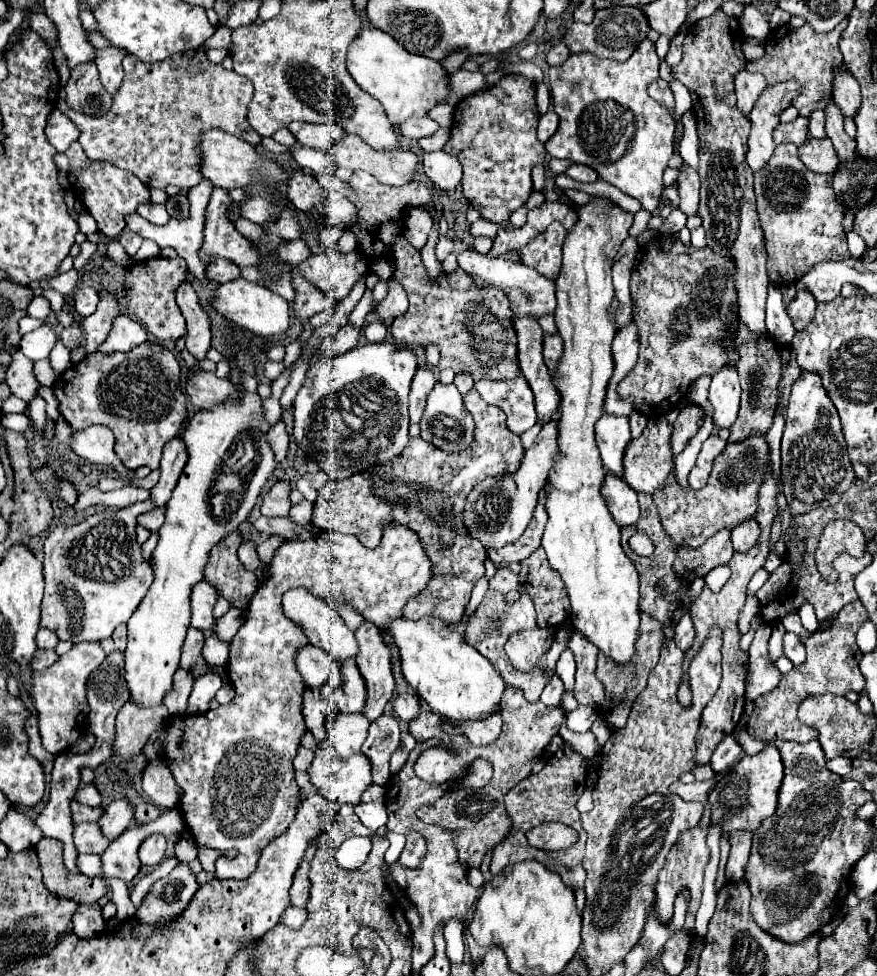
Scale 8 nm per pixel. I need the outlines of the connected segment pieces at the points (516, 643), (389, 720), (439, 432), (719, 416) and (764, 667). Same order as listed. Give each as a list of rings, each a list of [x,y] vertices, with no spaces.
[[[555,627],[517,631],[505,643],[505,653],[515,669],[535,669],[537,659],[555,641]]]
[[[381,715],[369,725],[369,737],[365,739],[361,751],[371,761],[373,783],[383,785],[389,781],[389,757],[399,745],[399,721],[393,715]]]
[[[437,383],[431,389],[431,393],[427,395],[427,405],[425,405],[419,427],[421,427],[421,439],[449,453],[459,453],[461,449],[467,449],[469,443],[473,441],[473,417],[469,417],[469,411],[463,409],[461,393],[457,391],[455,385]]]
[[[723,367],[713,375],[709,387],[709,403],[713,407],[713,425],[717,429],[731,429],[737,419],[739,397],[741,389],[737,381],[737,369]]]
[[[761,625],[755,631],[755,637],[749,649],[749,677],[745,685],[745,693],[749,701],[755,701],[759,695],[775,689],[777,681],[781,679],[781,673],[767,657],[769,637],[771,637],[771,627]]]

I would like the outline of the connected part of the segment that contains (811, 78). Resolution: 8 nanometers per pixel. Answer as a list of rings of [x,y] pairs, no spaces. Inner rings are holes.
[[[847,19],[843,23],[839,23],[829,33],[817,33],[809,25],[803,25],[803,27],[797,27],[797,29],[791,27],[791,25],[781,25],[767,35],[765,55],[761,59],[749,61],[745,69],[763,73],[769,85],[775,85],[777,81],[789,81],[789,79],[799,81],[803,93],[801,93],[801,97],[797,97],[797,101],[793,101],[793,107],[801,115],[807,117],[811,111],[823,109],[825,101],[829,101],[829,97],[831,97],[833,67],[843,63],[843,57],[841,57],[841,51],[839,51],[839,39],[841,39],[841,33],[843,33],[845,25],[847,25]]]

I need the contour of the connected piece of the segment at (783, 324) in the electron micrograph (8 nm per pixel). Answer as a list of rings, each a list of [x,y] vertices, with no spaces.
[[[769,285],[769,297],[767,297],[767,331],[777,343],[783,345],[789,345],[795,333],[795,327],[783,309],[781,293],[773,285]]]

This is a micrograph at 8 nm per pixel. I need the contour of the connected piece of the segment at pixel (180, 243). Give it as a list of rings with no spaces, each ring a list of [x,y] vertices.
[[[201,181],[199,185],[195,185],[189,193],[189,197],[191,197],[191,215],[187,217],[187,219],[181,219],[181,221],[177,221],[177,219],[171,219],[167,225],[161,225],[161,227],[157,227],[157,225],[153,225],[153,223],[149,223],[149,221],[145,221],[141,215],[137,215],[137,213],[131,213],[131,215],[127,215],[125,217],[125,225],[127,225],[127,229],[129,231],[133,231],[133,233],[139,233],[143,239],[151,239],[151,241],[155,241],[155,243],[159,243],[161,247],[173,247],[173,249],[177,249],[177,253],[179,253],[179,257],[183,257],[185,261],[187,261],[187,269],[193,273],[193,277],[199,281],[199,283],[203,283],[203,285],[207,285],[207,283],[211,283],[207,277],[205,277],[205,265],[201,263],[201,259],[199,259],[199,255],[197,255],[197,251],[201,249],[201,243],[203,243],[203,223],[205,223],[205,207],[207,207],[207,203],[209,203],[209,197],[211,197],[211,185],[209,185],[209,181]]]

